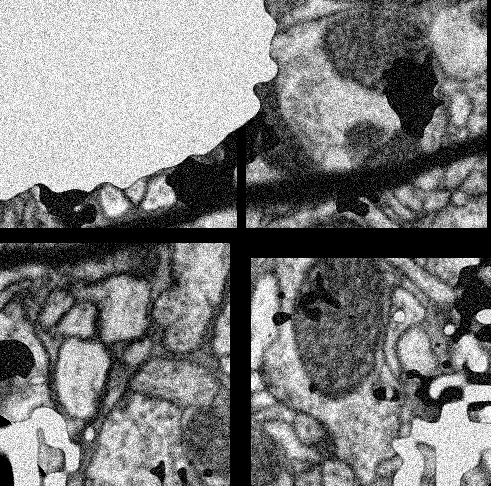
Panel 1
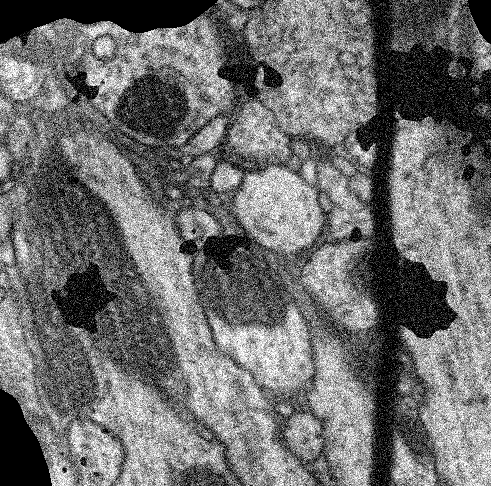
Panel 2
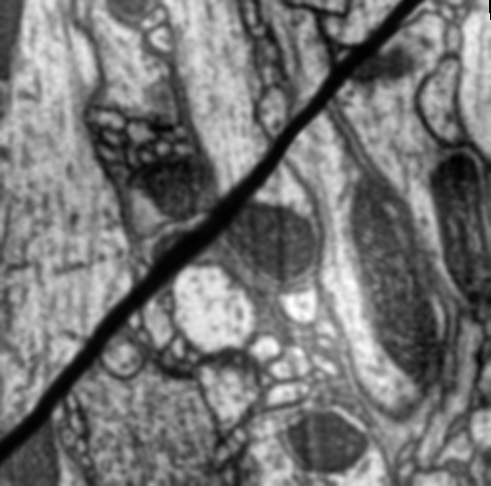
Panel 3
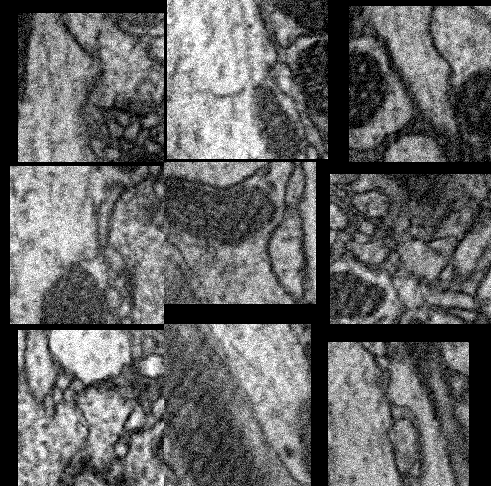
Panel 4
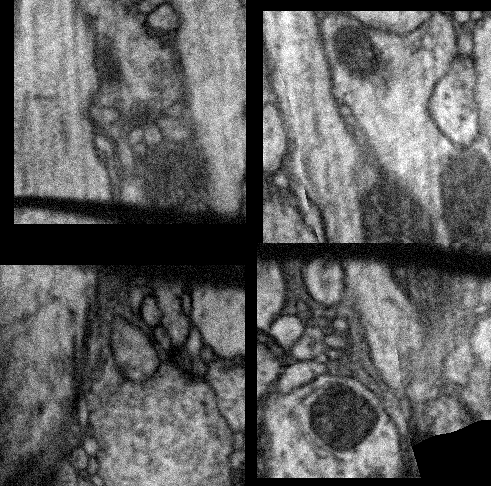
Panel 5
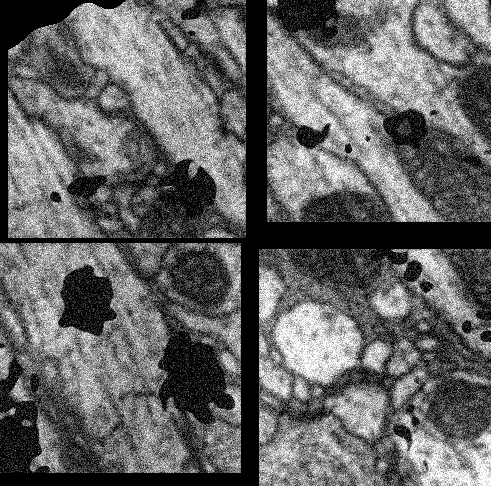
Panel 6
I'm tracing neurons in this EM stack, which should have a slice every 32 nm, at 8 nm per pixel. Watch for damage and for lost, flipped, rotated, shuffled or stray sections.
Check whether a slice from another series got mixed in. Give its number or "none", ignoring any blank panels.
1

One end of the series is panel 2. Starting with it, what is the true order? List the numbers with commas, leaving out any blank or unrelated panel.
2, 5, 6, 3, 4

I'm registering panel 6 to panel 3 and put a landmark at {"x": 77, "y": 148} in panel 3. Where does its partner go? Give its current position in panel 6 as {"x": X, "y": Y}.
{"x": 80, "y": 233}

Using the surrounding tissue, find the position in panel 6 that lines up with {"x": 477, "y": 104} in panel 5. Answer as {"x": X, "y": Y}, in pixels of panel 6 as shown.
{"x": 457, "y": 18}

